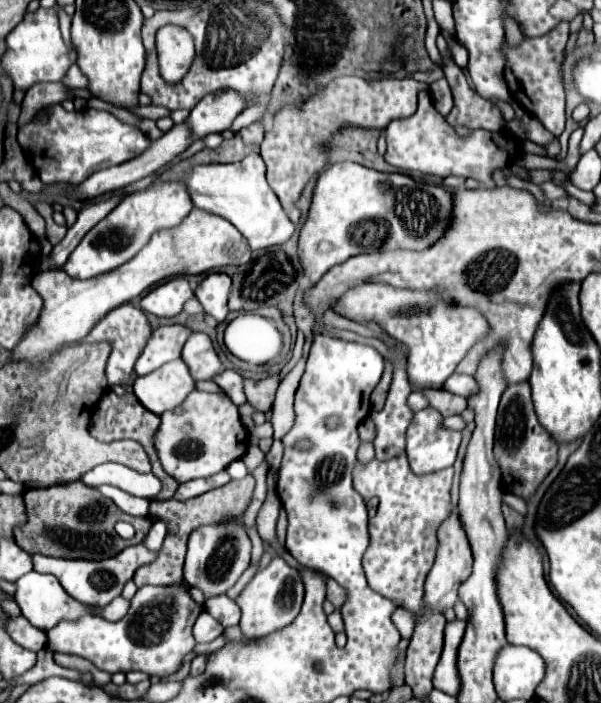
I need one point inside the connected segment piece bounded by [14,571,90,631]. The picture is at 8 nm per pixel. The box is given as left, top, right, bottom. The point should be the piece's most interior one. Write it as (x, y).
(43, 602)

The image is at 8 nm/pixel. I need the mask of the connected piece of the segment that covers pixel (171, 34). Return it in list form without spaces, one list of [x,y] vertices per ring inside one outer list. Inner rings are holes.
[[[166,25],[156,35],[160,75],[166,81],[180,81],[194,59],[192,35],[184,27]]]

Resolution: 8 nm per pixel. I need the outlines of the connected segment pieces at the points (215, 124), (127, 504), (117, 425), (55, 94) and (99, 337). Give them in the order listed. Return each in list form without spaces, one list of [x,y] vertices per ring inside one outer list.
[[[232,89],[210,93],[190,111],[186,119],[186,125],[190,127],[190,139],[198,141],[210,133],[230,129],[234,117],[244,107],[246,107],[244,97]]]
[[[102,485],[98,487],[102,491],[104,497],[112,499],[120,509],[124,509],[124,513],[130,513],[134,517],[144,517],[148,515],[148,505],[150,501],[148,499],[140,499],[140,497],[134,497],[134,495],[128,495],[116,487],[110,487],[110,485]]]
[[[108,391],[100,403],[96,405],[96,411],[92,415],[92,425],[90,425],[90,433],[100,439],[100,441],[116,441],[116,439],[134,439],[138,441],[148,457],[150,457],[150,463],[152,463],[152,473],[162,481],[162,493],[160,493],[160,499],[170,499],[176,489],[178,489],[178,483],[174,477],[170,477],[168,473],[164,473],[162,465],[160,465],[160,459],[158,459],[158,453],[156,453],[156,447],[154,447],[154,435],[160,427],[160,417],[150,413],[146,407],[142,407],[142,403],[132,395],[132,393],[126,393],[124,397],[118,397],[114,391]]]
[[[38,83],[34,87],[30,87],[26,91],[24,103],[22,103],[22,113],[18,119],[18,127],[22,127],[26,121],[30,121],[36,111],[62,103],[66,99],[74,99],[70,87],[66,87],[64,83]]]
[[[120,305],[114,311],[110,311],[106,317],[102,317],[102,321],[88,333],[88,337],[84,337],[82,341],[110,341],[111,353],[106,365],[106,377],[108,387],[116,387],[116,385],[124,385],[130,379],[130,373],[134,371],[134,363],[138,361],[140,353],[144,351],[144,345],[148,341],[148,337],[152,335],[152,325],[146,317],[146,313],[132,305]]]

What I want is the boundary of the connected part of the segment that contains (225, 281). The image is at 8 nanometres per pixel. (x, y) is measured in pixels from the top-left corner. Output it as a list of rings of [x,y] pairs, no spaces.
[[[210,273],[194,291],[204,311],[212,315],[216,321],[224,321],[228,315],[230,285],[232,281],[226,273]]]

